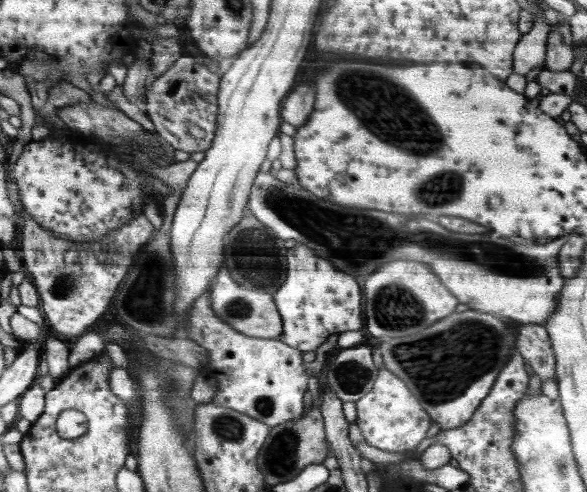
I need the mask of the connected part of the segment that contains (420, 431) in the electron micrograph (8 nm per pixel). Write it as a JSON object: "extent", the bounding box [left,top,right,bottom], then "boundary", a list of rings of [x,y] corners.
{"extent":[355,367,432,452],"boundary":[[[383,367],[380,368],[370,392],[355,402],[357,414],[355,423],[358,424],[365,442],[388,452],[412,452],[412,448],[416,448],[424,441],[432,426],[432,418],[418,401],[419,399],[412,396],[412,392],[406,388],[406,383],[397,375]]]}

